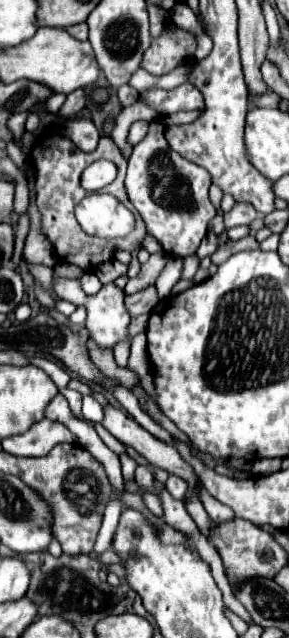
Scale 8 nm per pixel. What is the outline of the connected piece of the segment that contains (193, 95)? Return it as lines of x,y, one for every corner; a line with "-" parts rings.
184,82
172,90
148,90
142,92
142,96
146,98
146,102
158,110
158,114
174,114
174,112
182,112
182,110
204,110
204,98
202,92
190,84

